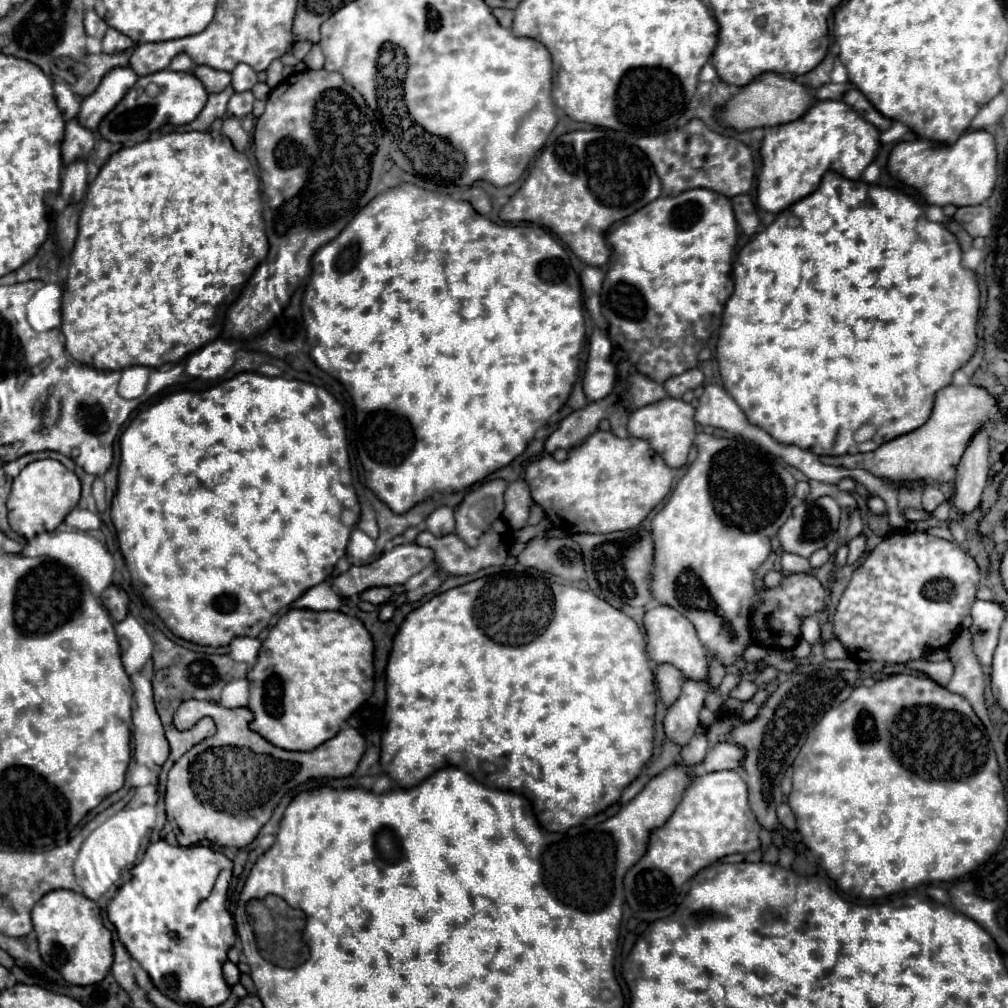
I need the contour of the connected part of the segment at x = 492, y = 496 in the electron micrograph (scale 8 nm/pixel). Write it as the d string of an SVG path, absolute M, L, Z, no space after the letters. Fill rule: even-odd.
M502 478L488 480L470 490L454 510L456 534L468 546L474 548L478 544L478 538L492 526L496 518L500 518L504 510L504 490L506 482Z

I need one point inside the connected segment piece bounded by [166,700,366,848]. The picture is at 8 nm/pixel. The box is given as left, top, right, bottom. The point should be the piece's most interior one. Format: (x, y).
(224, 790)

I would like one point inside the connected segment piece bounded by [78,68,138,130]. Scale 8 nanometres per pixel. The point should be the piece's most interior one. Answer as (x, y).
(118, 81)

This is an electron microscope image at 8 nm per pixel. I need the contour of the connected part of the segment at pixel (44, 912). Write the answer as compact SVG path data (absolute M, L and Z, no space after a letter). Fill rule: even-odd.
M52 890L32 908L32 924L44 962L56 968L66 982L88 986L104 980L110 972L114 960L112 934L102 924L102 914L94 900L72 890Z

